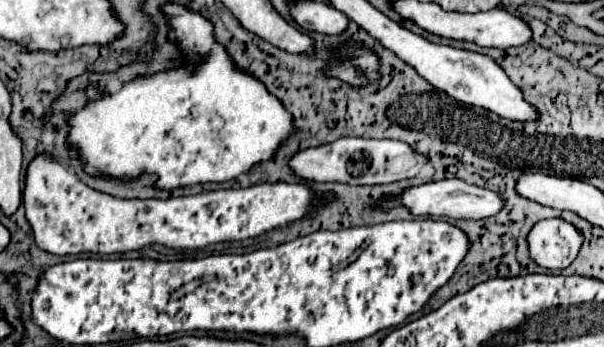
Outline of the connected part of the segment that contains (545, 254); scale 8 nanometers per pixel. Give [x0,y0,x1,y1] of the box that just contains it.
[527,220,579,268]

